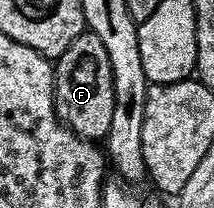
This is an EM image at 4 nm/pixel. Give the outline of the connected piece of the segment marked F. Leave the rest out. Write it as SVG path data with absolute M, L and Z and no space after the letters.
M84 33L80 37L76 37L76 41L72 41L72 45L68 45L68 49L64 49L64 53L58 56L54 63L54 111L58 115L58 119L62 122L69 131L76 133L82 139L91 141L105 140L108 133L108 125L112 125L112 108L116 102L116 93L112 93L112 65L108 65L108 52L104 50L104 44L100 42L100 37Z

